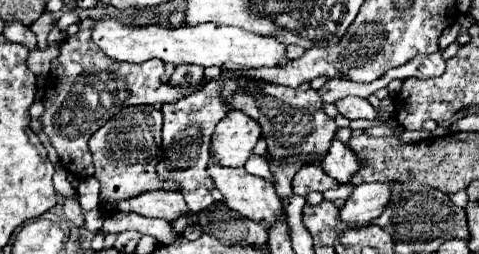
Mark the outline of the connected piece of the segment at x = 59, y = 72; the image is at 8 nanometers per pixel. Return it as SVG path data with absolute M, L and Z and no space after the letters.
M86 18L80 24L78 34L62 42L60 56L52 62L46 94L42 100L46 110L40 116L42 130L50 138L60 162L66 166L68 172L78 174L76 178L88 178L94 174L88 140L122 108L138 104L176 102L182 96L196 92L192 90L192 86L188 86L188 90L182 92L170 84L162 84L160 76L165 67L164 63L156 58L140 66L132 66L128 62L112 62L112 58L104 56L104 52L90 38L90 30L94 24L96 22L92 18Z

